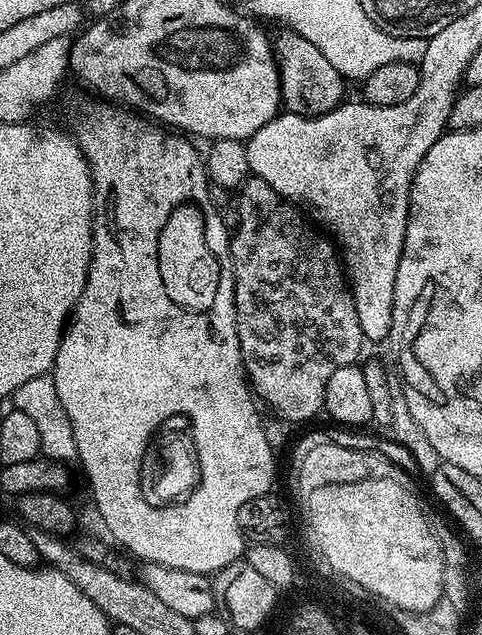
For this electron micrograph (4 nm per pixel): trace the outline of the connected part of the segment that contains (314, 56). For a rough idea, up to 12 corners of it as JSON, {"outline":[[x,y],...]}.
{"outline":[[274,36],[284,112],[321,116],[346,80],[306,38]]}

